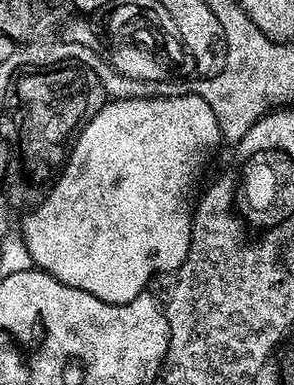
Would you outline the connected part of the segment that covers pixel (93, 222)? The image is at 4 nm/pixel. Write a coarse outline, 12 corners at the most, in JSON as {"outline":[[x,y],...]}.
{"outline":[[202,96],[103,102],[22,219],[109,303],[188,257]]}

